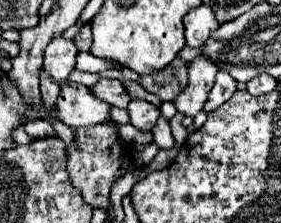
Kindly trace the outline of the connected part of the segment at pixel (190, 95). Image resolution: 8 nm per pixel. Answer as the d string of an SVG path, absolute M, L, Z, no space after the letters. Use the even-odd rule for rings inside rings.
M199 54L197 58L193 58L189 66L187 90L183 90L183 94L179 94L179 98L173 102L177 110L183 112L185 116L195 116L205 104L217 72L219 72L219 66L209 56Z

